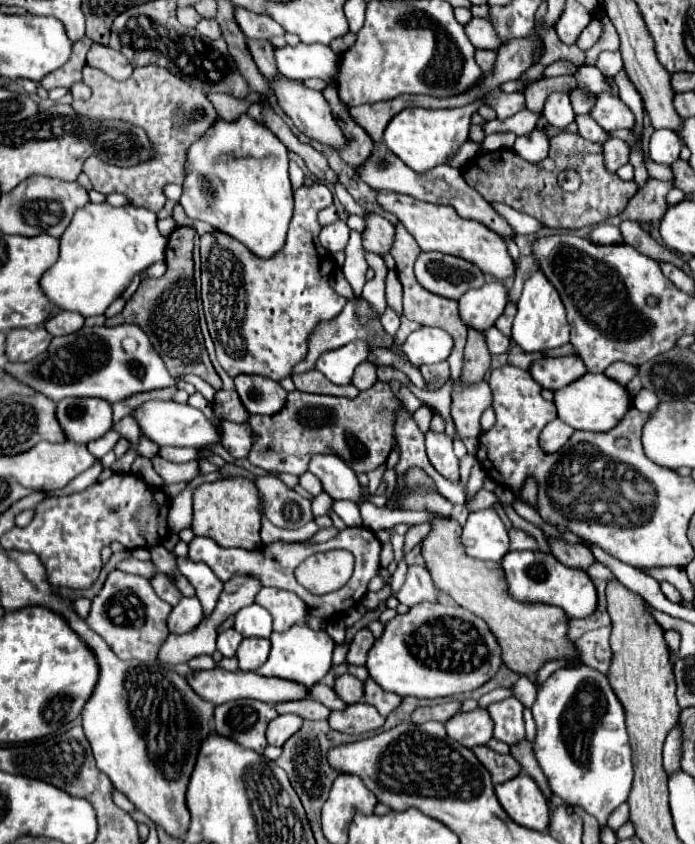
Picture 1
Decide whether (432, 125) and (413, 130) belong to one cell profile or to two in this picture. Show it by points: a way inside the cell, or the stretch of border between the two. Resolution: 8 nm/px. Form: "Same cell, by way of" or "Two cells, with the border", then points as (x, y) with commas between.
Same cell, by way of (422, 131)

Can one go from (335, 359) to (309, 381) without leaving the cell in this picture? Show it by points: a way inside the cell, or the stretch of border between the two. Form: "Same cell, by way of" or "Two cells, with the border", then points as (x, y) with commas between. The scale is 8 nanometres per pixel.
Two cells, with the border (315, 369), (318, 369), (324, 376), (326, 376), (326, 378), (330, 380), (332, 384), (337, 384), (338, 386), (347, 386), (348, 384), (352, 383)

